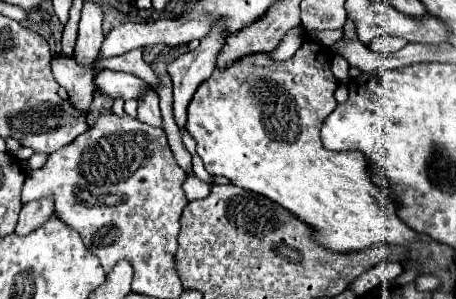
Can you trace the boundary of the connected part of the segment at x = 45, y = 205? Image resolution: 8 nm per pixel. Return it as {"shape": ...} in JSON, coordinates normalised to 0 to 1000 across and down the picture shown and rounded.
{"shape":[[[114,659],[75,666],[75,672],[57,679],[44,706],[44,739],[35,753],[35,779],[61,786],[75,759],[88,759],[114,712],[118,712],[118,666]]]}

